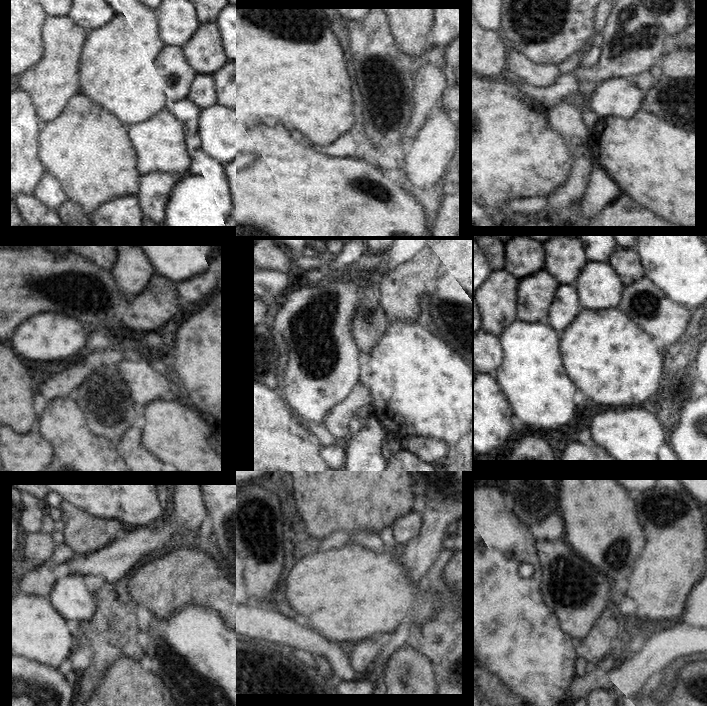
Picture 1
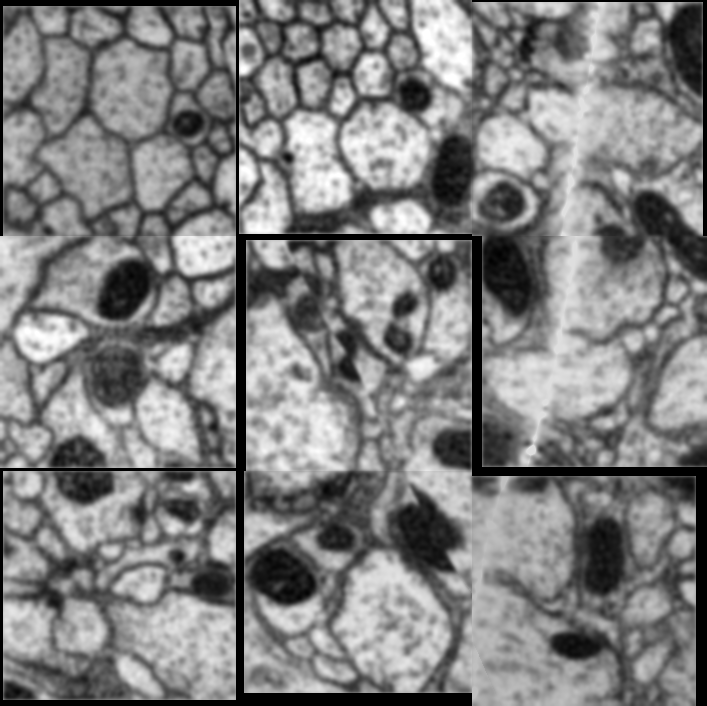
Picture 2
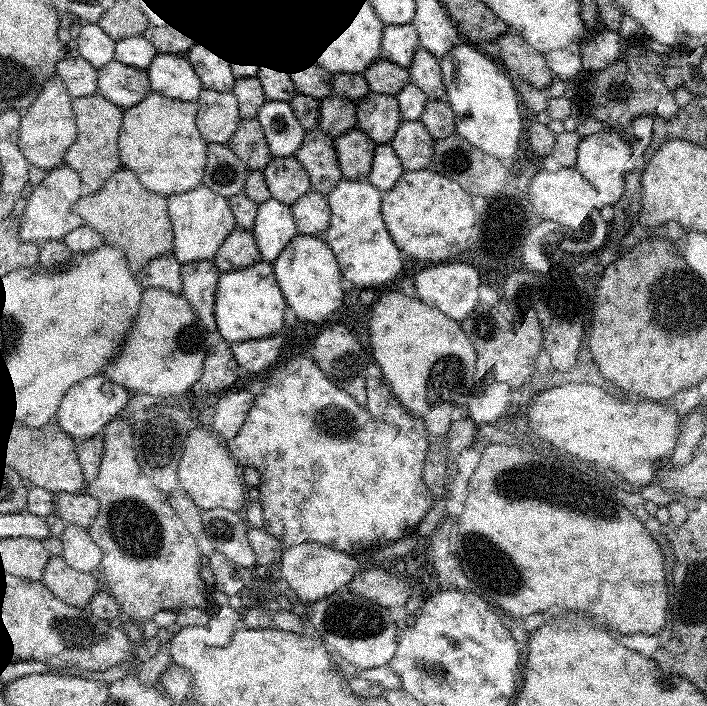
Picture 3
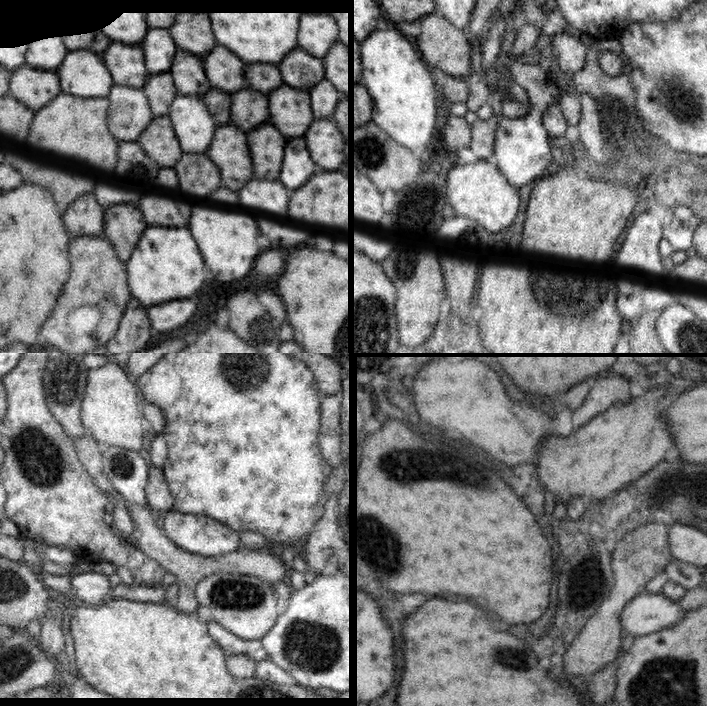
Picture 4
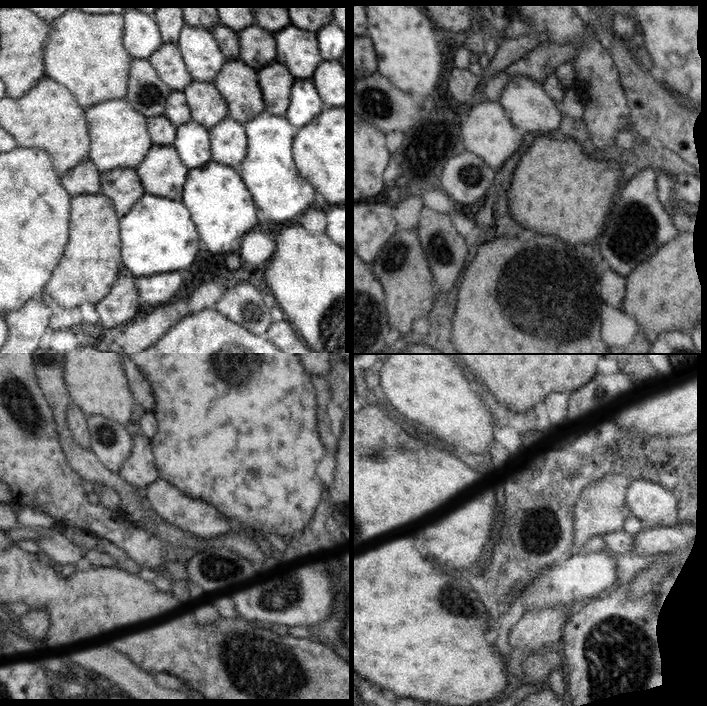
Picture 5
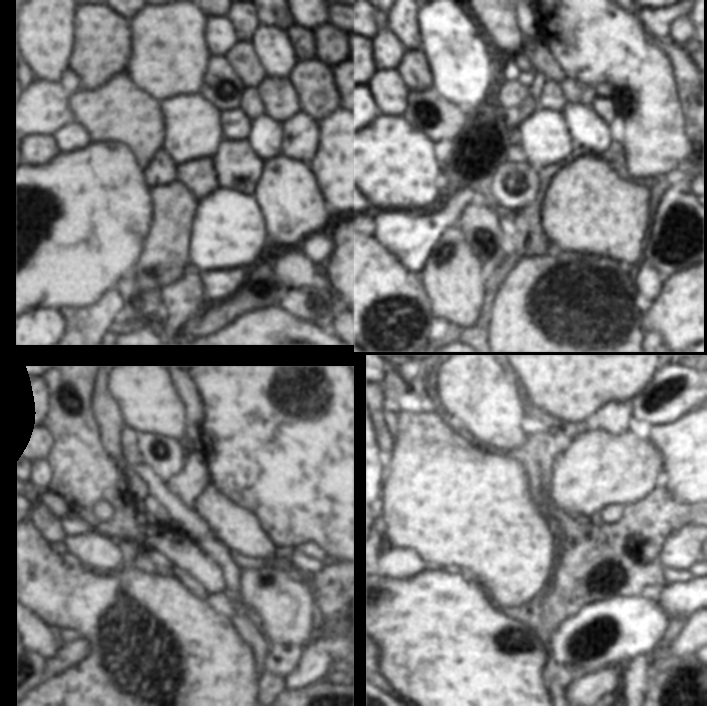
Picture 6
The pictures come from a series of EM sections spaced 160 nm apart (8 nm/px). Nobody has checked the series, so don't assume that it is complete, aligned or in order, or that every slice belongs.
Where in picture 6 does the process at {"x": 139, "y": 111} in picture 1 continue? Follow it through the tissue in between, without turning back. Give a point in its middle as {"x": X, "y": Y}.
{"x": 170, "y": 58}

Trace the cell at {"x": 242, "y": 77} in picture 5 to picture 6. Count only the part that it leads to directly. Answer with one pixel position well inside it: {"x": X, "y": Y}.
{"x": 314, "y": 80}

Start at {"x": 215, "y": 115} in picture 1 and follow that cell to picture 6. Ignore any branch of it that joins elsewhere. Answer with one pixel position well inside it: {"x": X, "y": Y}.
{"x": 266, "y": 137}

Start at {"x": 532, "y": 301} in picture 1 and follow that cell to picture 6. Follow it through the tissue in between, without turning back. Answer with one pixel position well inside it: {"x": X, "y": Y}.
{"x": 351, "y": 80}

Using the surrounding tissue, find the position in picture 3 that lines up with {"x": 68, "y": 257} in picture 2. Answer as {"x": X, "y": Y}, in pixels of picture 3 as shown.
{"x": 110, "y": 325}

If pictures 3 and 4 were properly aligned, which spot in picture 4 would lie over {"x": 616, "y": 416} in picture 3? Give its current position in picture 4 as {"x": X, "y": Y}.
{"x": 515, "y": 396}

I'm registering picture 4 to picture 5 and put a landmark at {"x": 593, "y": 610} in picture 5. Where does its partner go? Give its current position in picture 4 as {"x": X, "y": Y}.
{"x": 634, "y": 656}

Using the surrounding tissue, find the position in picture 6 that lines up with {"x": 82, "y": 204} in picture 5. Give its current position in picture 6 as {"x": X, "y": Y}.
{"x": 153, "y": 199}

